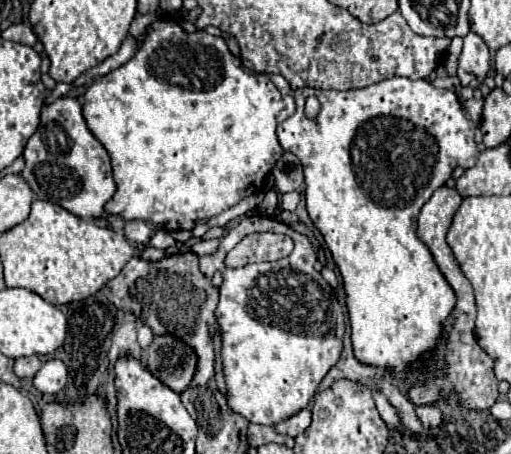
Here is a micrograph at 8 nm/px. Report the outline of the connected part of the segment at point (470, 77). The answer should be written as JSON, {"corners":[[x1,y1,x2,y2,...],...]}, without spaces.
{"corners":[[469,32,463,38,463,52,459,56,461,86,477,88,485,80,489,66,491,66,491,56,487,44,475,32]]}

